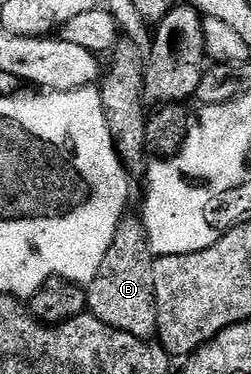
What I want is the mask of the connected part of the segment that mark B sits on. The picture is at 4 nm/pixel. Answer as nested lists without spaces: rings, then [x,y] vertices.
[[[140,217],[122,218],[115,232],[115,240],[111,240],[111,248],[107,248],[107,256],[103,256],[103,264],[99,272],[87,286],[87,310],[94,318],[103,320],[105,324],[127,332],[131,336],[152,339],[157,332],[157,305],[155,304],[155,280],[153,264],[155,255],[149,246],[149,237],[145,231],[145,223]]]

